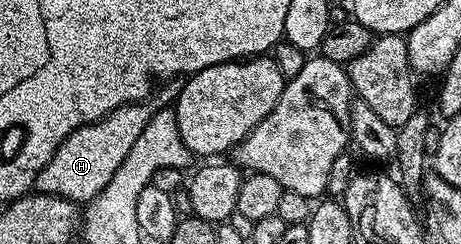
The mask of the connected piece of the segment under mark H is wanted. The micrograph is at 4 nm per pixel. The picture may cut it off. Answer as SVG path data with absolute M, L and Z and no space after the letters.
M139 101L120 106L111 113L105 114L98 122L89 122L86 126L81 126L75 132L68 134L59 144L59 148L53 151L51 160L47 160L45 167L37 173L36 189L43 194L58 194L61 198L67 198L78 204L92 202L96 194L103 192L103 188L109 183L111 176L115 176L119 164L123 164L123 160L131 151L135 140L139 140L139 132L143 132L143 128L149 123L151 110L148 110L145 105L144 101Z

